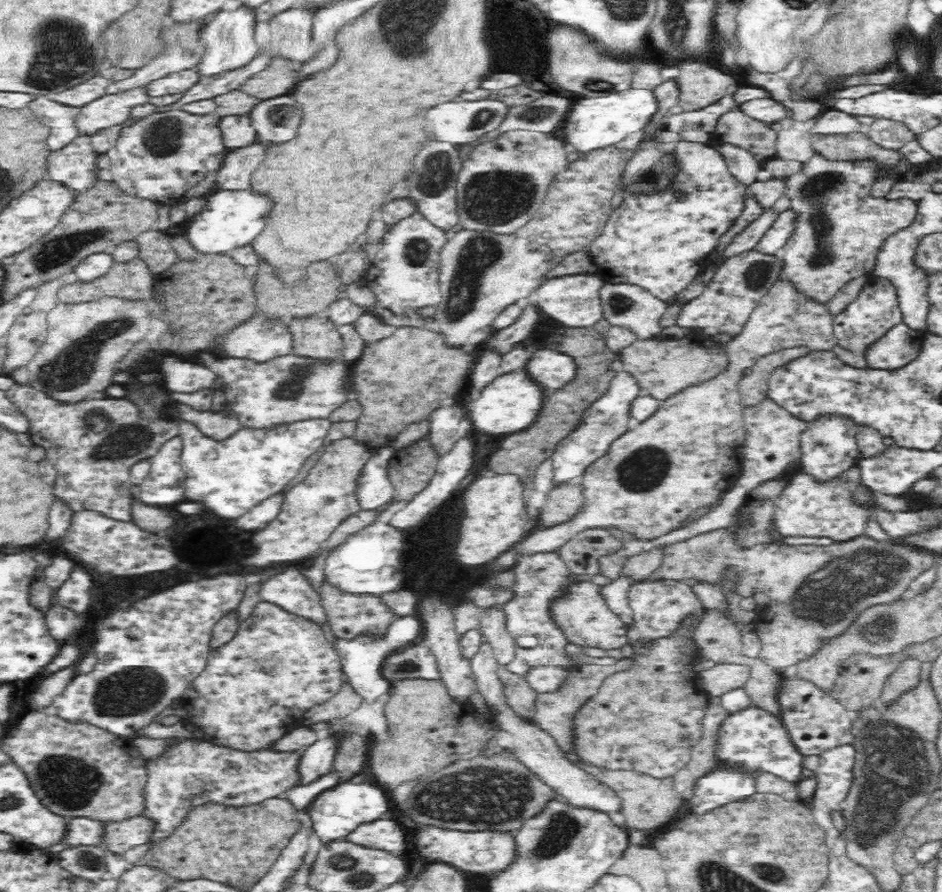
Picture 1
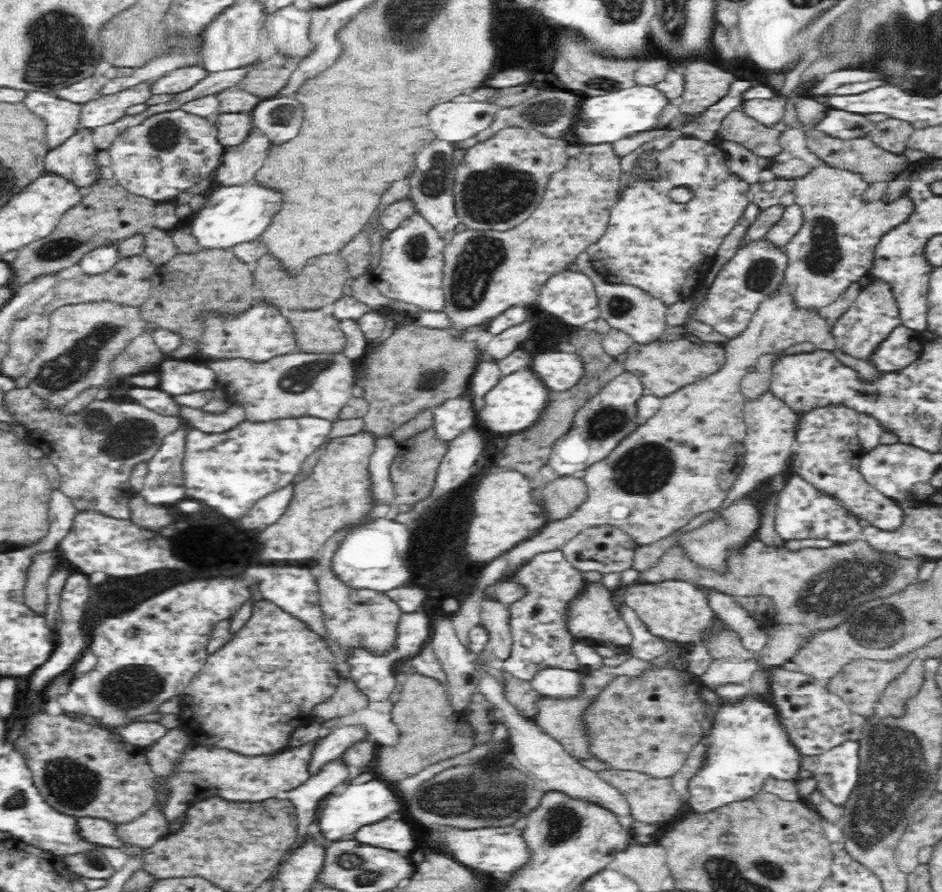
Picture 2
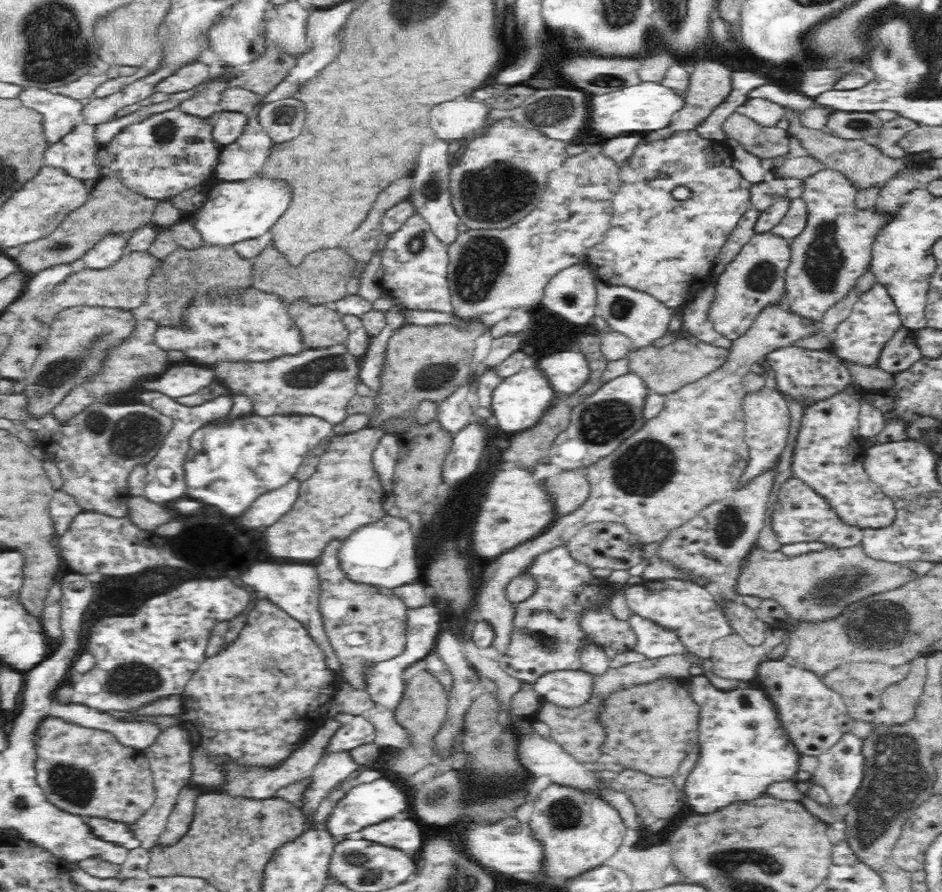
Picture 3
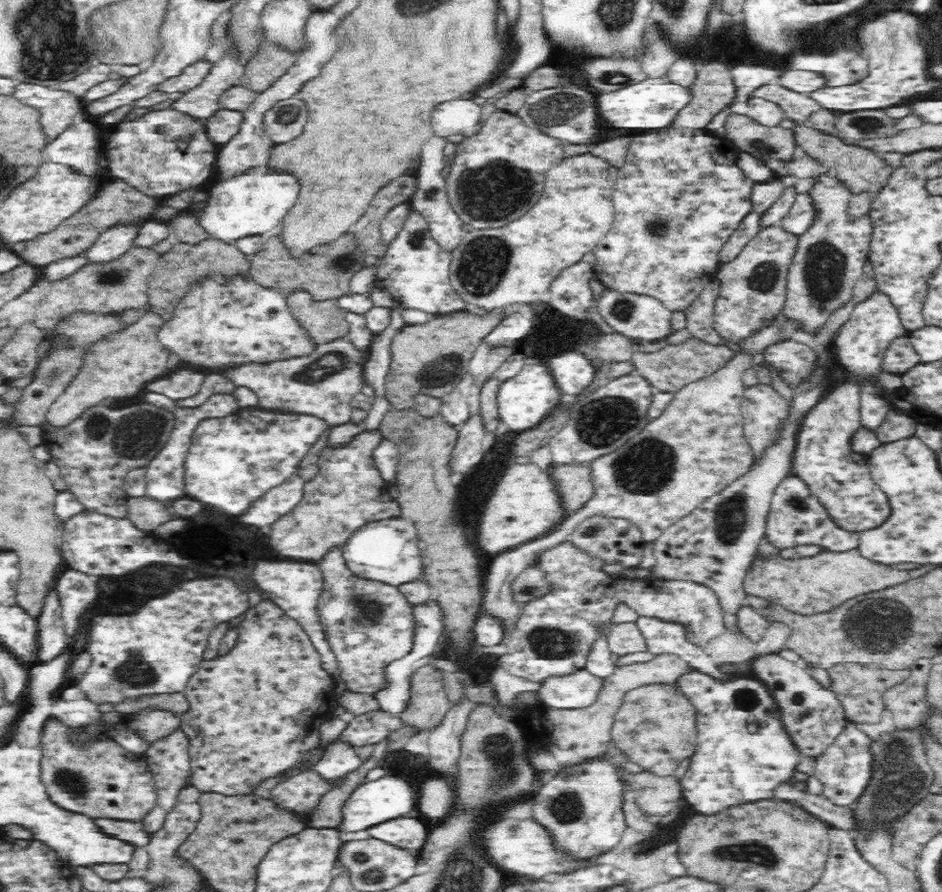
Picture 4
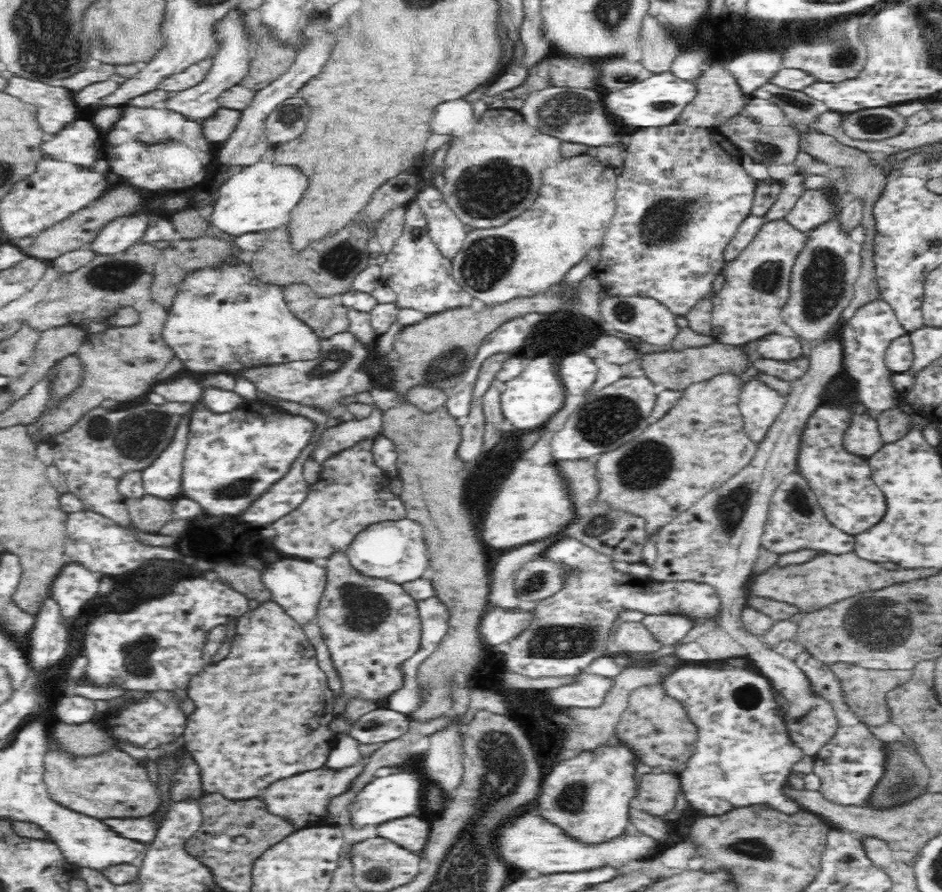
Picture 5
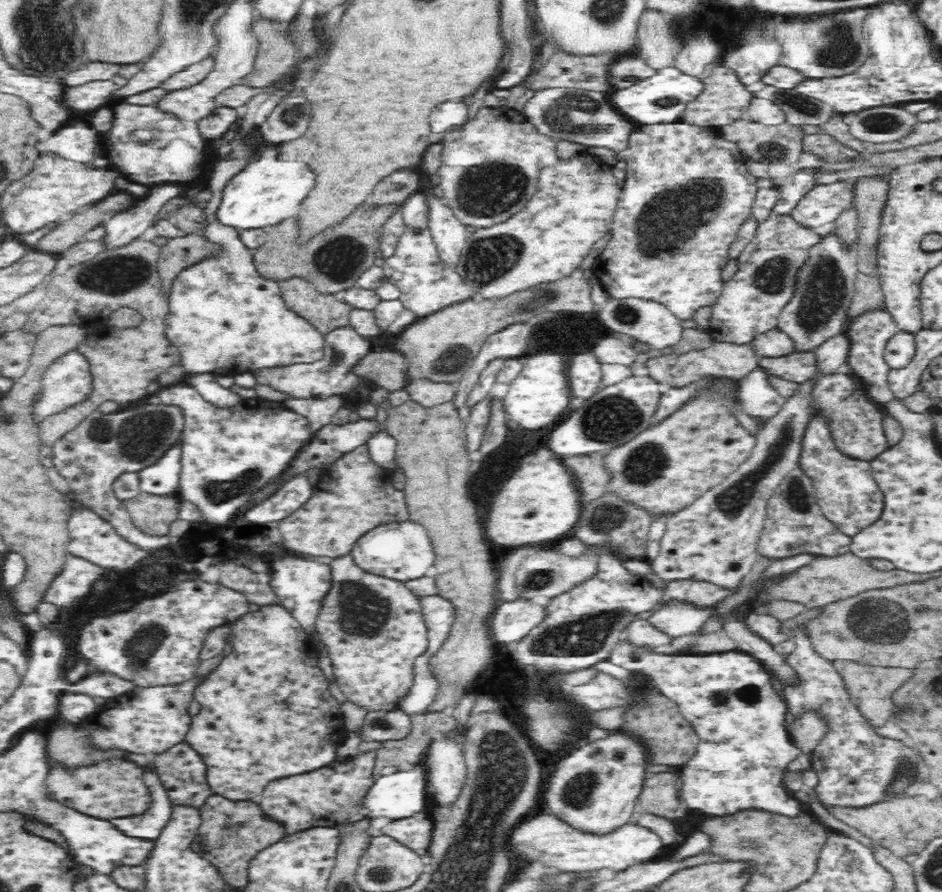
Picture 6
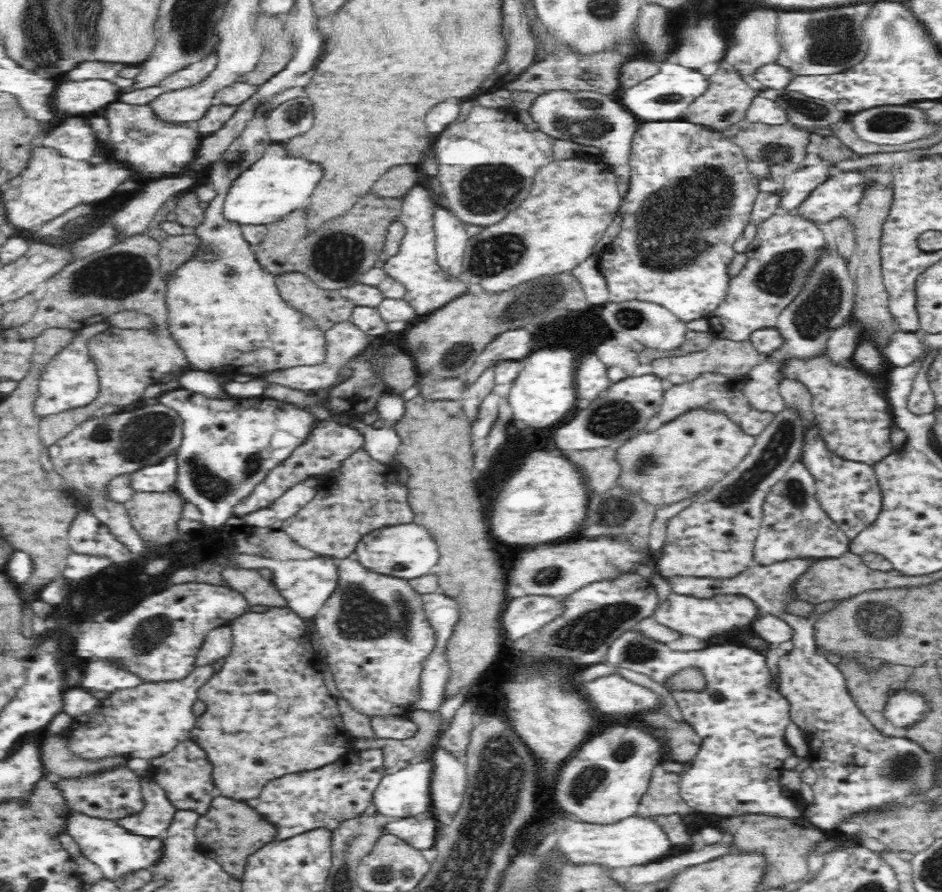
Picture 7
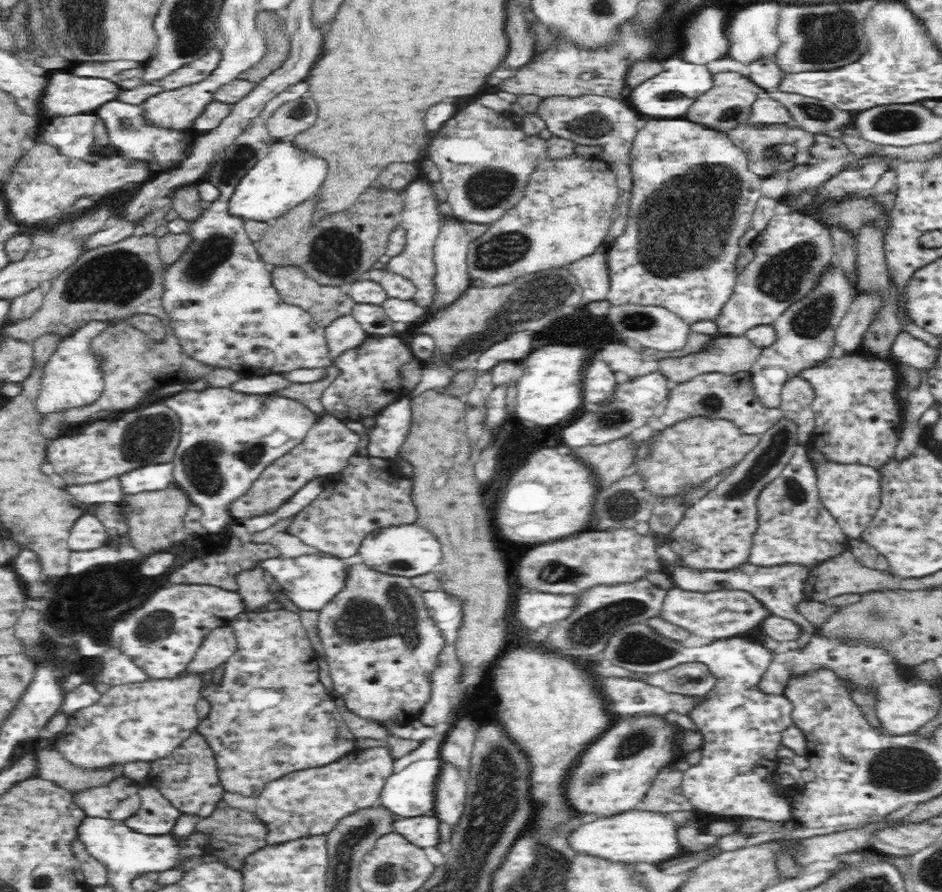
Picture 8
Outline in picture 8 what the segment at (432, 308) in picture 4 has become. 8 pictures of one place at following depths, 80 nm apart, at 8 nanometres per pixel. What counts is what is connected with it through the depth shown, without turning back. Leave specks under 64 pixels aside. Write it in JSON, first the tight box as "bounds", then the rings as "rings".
{"bounds":[384,180,439,310],"rings":[[[425,180],[414,181],[402,193],[403,209],[400,213],[399,226],[405,230],[405,243],[400,254],[390,258],[384,269],[392,274],[409,280],[414,285],[414,296],[411,300],[420,308],[429,310],[435,306],[438,298],[436,263],[434,262],[434,246],[439,234],[438,201],[430,184]]]}

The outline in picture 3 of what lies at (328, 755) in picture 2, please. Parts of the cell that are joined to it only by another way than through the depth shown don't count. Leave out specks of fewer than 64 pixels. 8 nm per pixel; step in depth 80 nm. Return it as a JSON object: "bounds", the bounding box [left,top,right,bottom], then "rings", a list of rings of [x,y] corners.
{"bounds":[322,716,375,755],"rings":[[[361,716],[353,717],[352,722],[342,725],[323,746],[322,755],[334,752],[349,752],[361,744],[372,743],[375,734],[373,726]]]}

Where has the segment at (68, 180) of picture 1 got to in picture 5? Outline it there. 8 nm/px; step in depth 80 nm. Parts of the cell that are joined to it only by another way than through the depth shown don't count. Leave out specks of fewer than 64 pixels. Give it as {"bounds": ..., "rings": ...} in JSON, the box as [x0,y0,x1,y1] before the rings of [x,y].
{"bounds":[42,118,99,170],"rings":[[[78,118],[68,124],[64,130],[55,134],[52,140],[42,144],[42,155],[46,159],[68,162],[78,168],[92,170],[94,166],[94,148],[98,142],[99,129],[88,120]]]}

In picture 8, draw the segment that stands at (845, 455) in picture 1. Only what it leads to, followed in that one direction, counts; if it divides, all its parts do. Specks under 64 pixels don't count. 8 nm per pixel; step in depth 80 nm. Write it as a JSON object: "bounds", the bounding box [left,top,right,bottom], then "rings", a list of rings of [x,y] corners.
{"bounds":[806,448,881,539],"rings":[[[806,448],[807,461],[817,476],[817,491],[824,508],[836,519],[850,539],[859,538],[876,516],[881,504],[880,475],[877,469],[863,464],[842,464],[826,459],[818,448]]]}

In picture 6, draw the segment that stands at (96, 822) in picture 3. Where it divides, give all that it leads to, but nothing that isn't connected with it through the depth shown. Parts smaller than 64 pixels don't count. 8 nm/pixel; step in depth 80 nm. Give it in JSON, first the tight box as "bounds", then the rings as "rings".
{"bounds":[109,760,172,841],"rings":[[[150,760],[145,767],[144,781],[152,793],[152,806],[138,816],[113,818],[109,820],[124,836],[155,841],[160,831],[166,826],[172,804],[166,789],[158,777],[158,769]]]}

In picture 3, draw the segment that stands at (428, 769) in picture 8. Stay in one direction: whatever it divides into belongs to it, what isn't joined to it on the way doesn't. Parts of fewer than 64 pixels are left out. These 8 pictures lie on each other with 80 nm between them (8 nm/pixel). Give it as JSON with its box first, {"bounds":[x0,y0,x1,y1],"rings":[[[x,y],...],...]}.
{"bounds":[326,778,410,838],"rings":[[[378,778],[374,782],[354,786],[342,799],[337,800],[327,816],[326,830],[331,838],[346,836],[350,832],[358,832],[361,828],[388,820],[394,814],[404,812],[406,808],[410,808],[410,795],[406,794],[405,788],[397,786],[389,778]]]}

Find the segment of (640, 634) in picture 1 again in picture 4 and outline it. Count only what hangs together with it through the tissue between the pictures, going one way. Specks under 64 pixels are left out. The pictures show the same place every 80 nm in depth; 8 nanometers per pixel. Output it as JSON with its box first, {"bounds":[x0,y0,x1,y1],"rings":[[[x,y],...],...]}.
{"bounds":[498,542,726,682],"rings":[[[569,542],[544,551],[536,563],[547,582],[547,590],[523,604],[506,642],[506,655],[498,661],[503,670],[528,682],[540,682],[550,676],[564,676],[585,669],[592,643],[600,638],[595,629],[597,624],[610,621],[620,603],[635,610],[640,617],[683,626],[684,640],[696,647],[704,647],[726,632],[721,604],[715,592],[703,584],[610,575],[602,570],[604,564],[599,559],[580,552]]]}

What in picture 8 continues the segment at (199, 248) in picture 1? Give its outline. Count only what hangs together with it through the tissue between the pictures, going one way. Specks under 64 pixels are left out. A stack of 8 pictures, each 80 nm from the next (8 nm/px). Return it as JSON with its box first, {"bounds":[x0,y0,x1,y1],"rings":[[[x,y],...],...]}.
{"bounds":[227,140,326,223],"rings":[[[275,140],[263,157],[234,188],[234,194],[228,200],[227,211],[244,221],[269,223],[285,215],[288,210],[306,202],[316,188],[326,178],[326,164],[318,158],[312,158],[300,150],[294,150],[288,140]]]}

